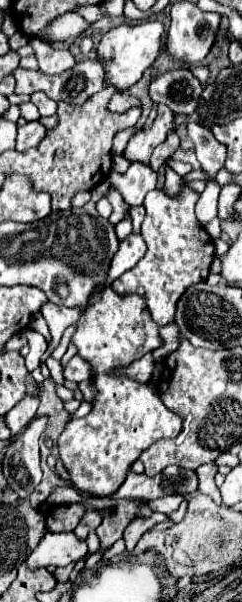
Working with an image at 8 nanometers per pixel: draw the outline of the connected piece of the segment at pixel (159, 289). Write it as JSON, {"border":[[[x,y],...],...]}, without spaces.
{"border":[[[187,186],[183,188],[179,198],[169,198],[163,190],[149,192],[143,202],[147,216],[141,224],[141,236],[145,238],[147,252],[133,270],[125,272],[113,282],[113,290],[119,296],[143,296],[153,320],[161,326],[173,322],[179,296],[183,296],[183,292],[191,284],[205,282],[205,278],[209,276],[215,246],[195,216],[197,200],[199,194],[189,190]]]}

